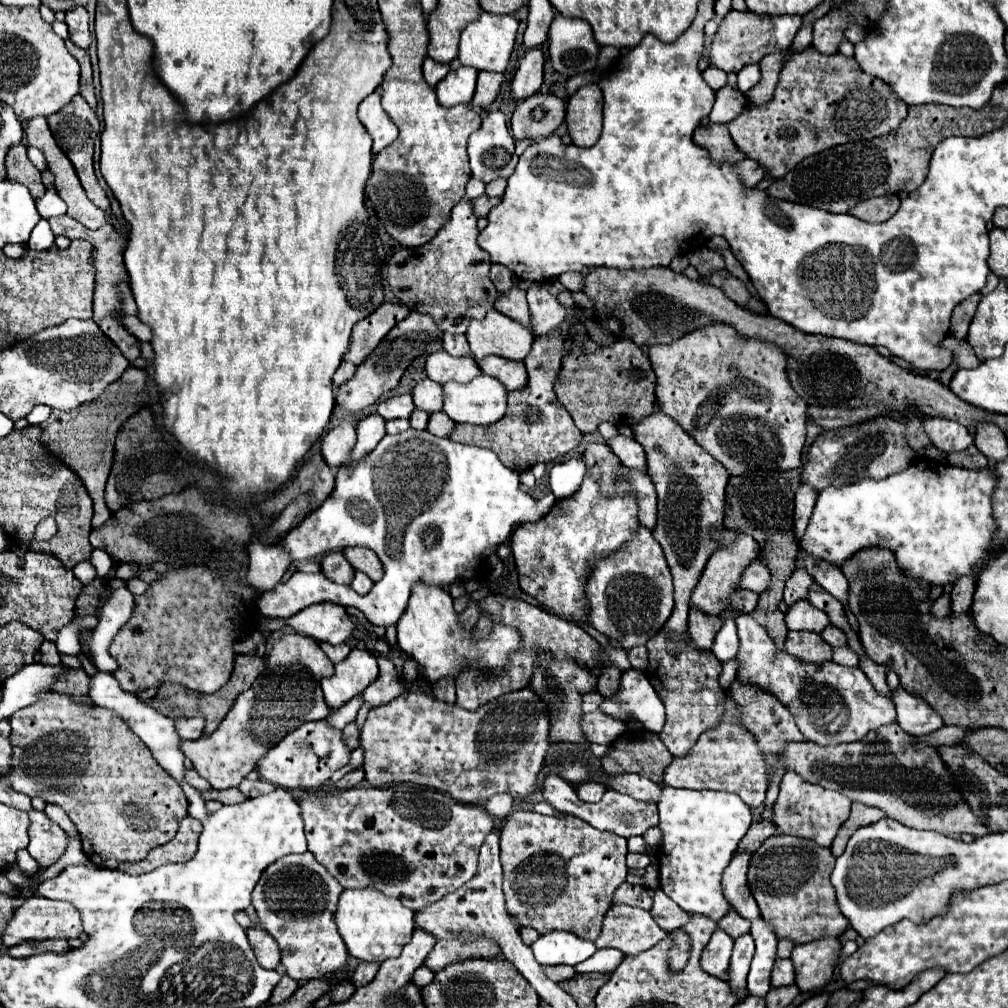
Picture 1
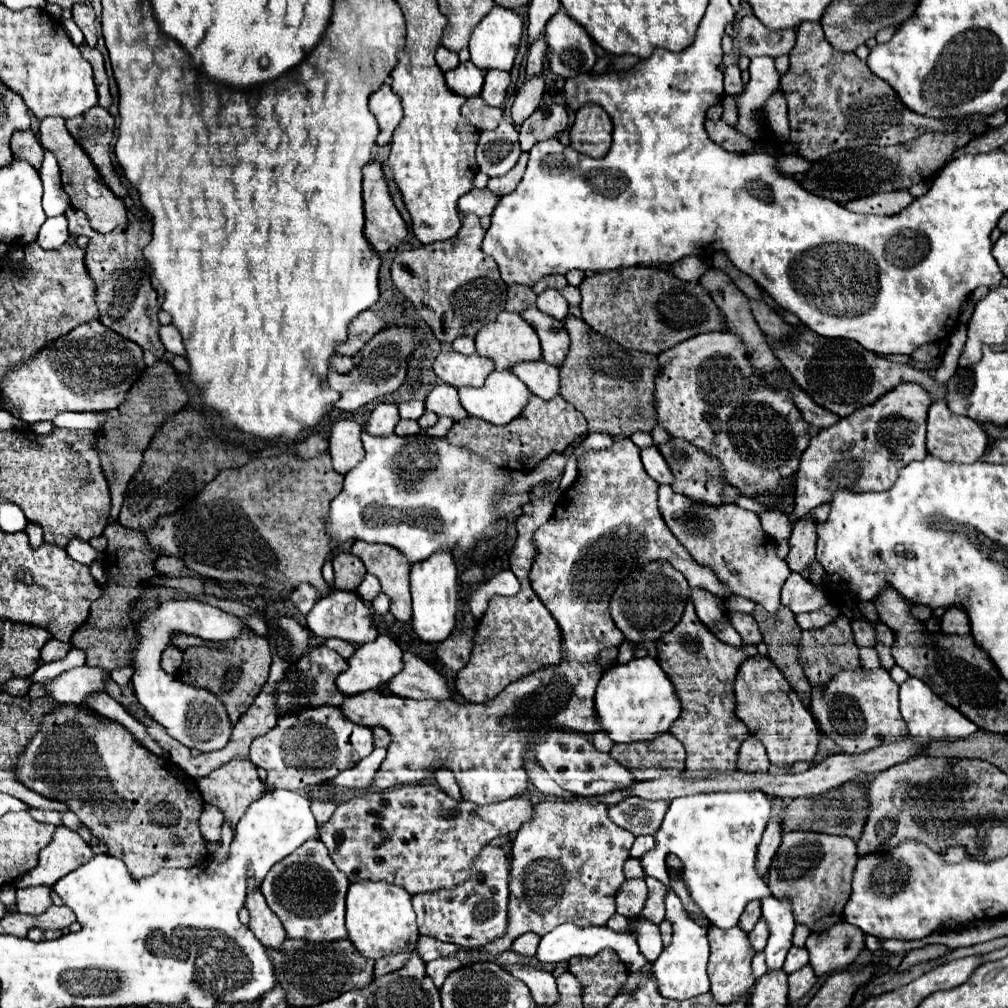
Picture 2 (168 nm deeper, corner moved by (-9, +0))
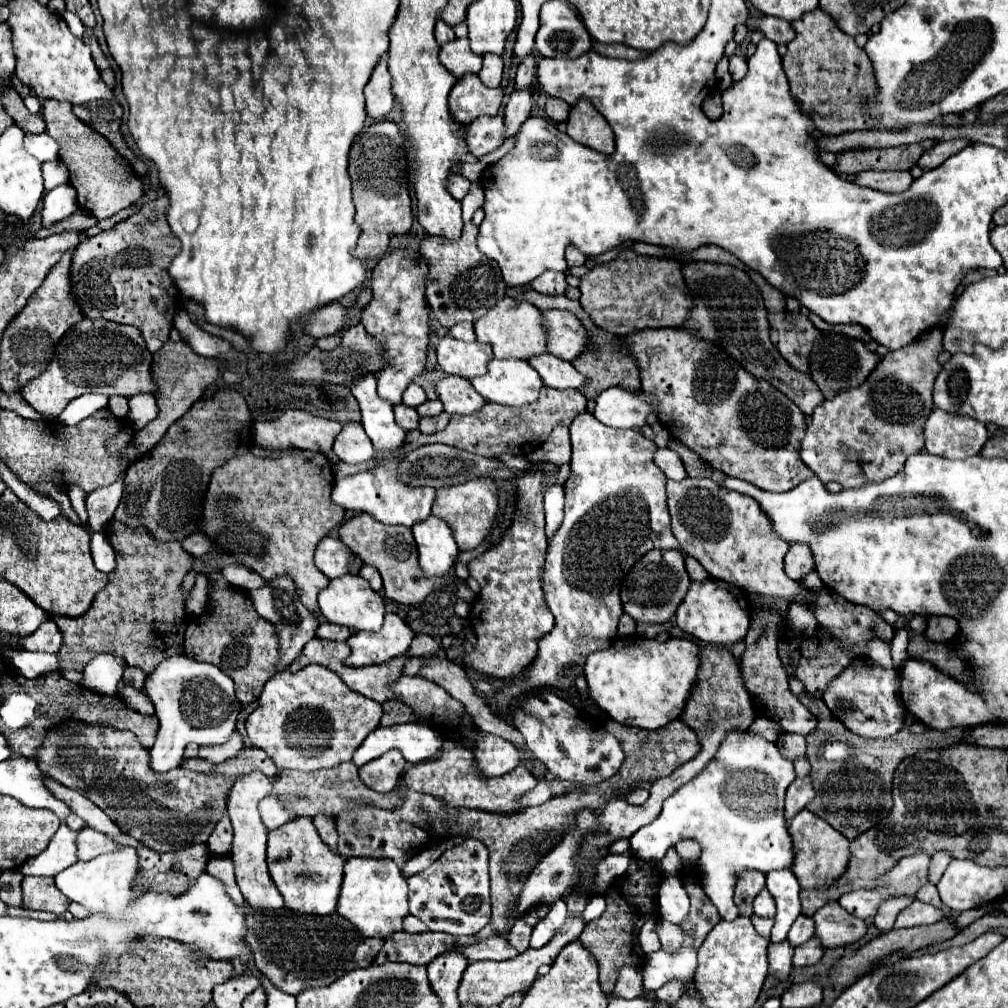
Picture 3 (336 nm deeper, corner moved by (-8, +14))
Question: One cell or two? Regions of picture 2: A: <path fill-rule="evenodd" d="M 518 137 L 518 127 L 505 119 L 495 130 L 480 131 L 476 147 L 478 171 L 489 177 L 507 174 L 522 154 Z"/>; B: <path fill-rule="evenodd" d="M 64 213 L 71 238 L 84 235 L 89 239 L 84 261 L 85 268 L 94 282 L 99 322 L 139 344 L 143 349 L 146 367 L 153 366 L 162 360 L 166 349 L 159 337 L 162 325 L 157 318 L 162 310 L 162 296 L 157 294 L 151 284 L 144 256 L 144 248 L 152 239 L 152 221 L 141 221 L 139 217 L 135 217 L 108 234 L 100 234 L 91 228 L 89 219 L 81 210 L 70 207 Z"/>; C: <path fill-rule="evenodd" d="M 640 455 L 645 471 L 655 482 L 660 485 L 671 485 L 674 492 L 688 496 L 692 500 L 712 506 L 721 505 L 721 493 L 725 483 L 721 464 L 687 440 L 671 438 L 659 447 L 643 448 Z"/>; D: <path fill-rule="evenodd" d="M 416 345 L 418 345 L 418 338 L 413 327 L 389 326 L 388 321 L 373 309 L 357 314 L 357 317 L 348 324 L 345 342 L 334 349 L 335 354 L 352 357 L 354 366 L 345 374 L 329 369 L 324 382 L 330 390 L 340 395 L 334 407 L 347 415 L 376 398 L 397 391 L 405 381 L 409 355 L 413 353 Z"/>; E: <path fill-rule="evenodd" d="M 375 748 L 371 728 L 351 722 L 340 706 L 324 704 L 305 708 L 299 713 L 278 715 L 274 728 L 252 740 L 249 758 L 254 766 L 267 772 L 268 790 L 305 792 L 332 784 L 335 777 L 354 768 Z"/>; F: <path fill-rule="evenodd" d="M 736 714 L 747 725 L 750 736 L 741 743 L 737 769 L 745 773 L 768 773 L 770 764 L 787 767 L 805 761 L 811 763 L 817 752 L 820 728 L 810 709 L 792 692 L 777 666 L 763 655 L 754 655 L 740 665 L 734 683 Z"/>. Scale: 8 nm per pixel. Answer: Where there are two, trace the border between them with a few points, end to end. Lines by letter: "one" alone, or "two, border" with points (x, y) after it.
A: one
B: one
C: two, border (658, 447), (658, 451), (669, 465), (673, 474), (671, 485)
D: two, border (388, 326), (384, 326), (378, 331), (352, 357)
E: one
F: two, border (750, 735), (754, 735), (763, 744), (771, 763)

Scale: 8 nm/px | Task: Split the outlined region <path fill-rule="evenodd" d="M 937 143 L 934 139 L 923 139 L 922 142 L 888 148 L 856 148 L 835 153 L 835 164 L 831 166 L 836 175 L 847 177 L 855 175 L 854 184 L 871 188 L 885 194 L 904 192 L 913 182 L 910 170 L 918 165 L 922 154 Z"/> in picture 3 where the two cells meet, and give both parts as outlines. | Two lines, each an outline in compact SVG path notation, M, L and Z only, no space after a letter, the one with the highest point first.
M934 139L888 148L856 148L835 153L835 164L831 166L836 175L847 177L867 170L879 172L892 170L910 171L918 165L922 154L937 143Z
M867 170L855 175L854 184L863 188L871 188L885 194L899 194L904 192L913 182L909 171L898 172L892 170Z

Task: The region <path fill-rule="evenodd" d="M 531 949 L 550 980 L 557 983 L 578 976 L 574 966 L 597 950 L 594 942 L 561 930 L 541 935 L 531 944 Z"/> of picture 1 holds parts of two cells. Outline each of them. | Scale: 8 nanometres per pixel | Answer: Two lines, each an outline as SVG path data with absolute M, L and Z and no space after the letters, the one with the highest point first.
M561 930L541 935L531 944L531 949L534 959L543 967L575 966L592 956L597 950L594 942Z
M570 965L544 966L543 968L544 971L547 972L547 976L550 977L550 980L557 983L578 976L578 972L576 972L574 966Z

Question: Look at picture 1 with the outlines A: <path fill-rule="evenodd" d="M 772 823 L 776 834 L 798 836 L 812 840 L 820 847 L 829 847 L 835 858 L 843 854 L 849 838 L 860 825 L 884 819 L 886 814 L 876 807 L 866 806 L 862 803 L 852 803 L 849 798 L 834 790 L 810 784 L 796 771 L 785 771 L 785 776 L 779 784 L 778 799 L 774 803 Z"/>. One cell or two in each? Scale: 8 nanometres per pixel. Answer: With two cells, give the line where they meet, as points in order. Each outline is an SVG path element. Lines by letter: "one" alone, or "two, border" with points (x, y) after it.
A: two, border (852, 803), (849, 815), (839, 826), (830, 846)

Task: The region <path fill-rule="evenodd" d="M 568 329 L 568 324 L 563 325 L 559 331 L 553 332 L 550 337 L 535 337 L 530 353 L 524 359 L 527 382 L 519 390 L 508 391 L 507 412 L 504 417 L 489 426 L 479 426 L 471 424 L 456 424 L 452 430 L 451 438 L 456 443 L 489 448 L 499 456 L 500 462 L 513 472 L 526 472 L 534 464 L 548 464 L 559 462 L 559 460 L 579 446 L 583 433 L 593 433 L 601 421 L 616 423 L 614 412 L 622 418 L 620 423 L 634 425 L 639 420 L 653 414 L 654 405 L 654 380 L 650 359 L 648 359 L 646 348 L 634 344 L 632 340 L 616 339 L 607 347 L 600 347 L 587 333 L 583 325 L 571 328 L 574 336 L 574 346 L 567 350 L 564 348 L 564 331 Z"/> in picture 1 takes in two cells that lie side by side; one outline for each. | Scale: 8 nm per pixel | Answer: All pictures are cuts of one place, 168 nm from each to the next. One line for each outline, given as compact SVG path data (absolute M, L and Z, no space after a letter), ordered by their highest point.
M568 324L550 337L535 337L530 353L524 359L527 382L519 390L508 391L507 412L504 417L489 426L456 424L451 438L456 443L489 448L499 456L500 462L513 472L526 472L534 464L548 464L559 460L579 446L583 432L578 430L572 416L561 404L554 393L555 380L560 375L562 361L566 355L564 348L564 331Z
M583 325L571 328L574 336L574 346L566 350L562 361L560 375L555 380L554 393L568 410L574 424L583 433L593 433L601 421L616 423L614 412L622 418L620 423L634 425L639 420L653 414L654 380L650 359L646 348L634 344L632 340L616 339L607 347L600 347L587 333Z

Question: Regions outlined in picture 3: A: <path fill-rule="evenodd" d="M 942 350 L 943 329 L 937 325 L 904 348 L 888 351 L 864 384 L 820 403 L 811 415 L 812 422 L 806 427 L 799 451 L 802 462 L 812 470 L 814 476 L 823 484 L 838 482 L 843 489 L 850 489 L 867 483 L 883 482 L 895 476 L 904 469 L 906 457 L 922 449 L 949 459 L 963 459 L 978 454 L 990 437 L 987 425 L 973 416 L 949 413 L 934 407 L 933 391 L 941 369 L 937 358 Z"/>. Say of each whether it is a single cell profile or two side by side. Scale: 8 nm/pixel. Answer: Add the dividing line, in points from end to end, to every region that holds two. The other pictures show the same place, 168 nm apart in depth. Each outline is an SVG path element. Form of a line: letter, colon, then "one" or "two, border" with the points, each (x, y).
A: two, border (935, 407), (929, 413), (923, 425), (924, 448)

